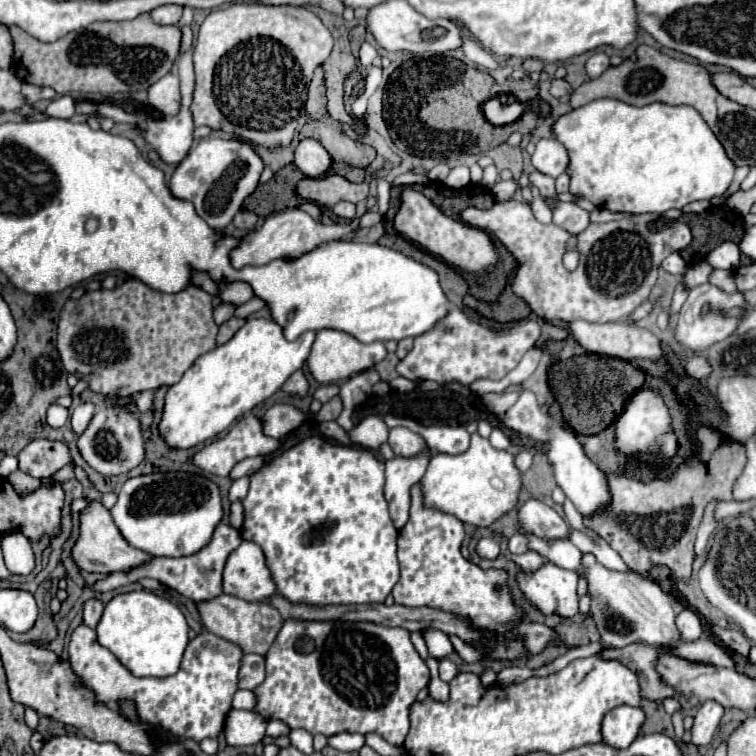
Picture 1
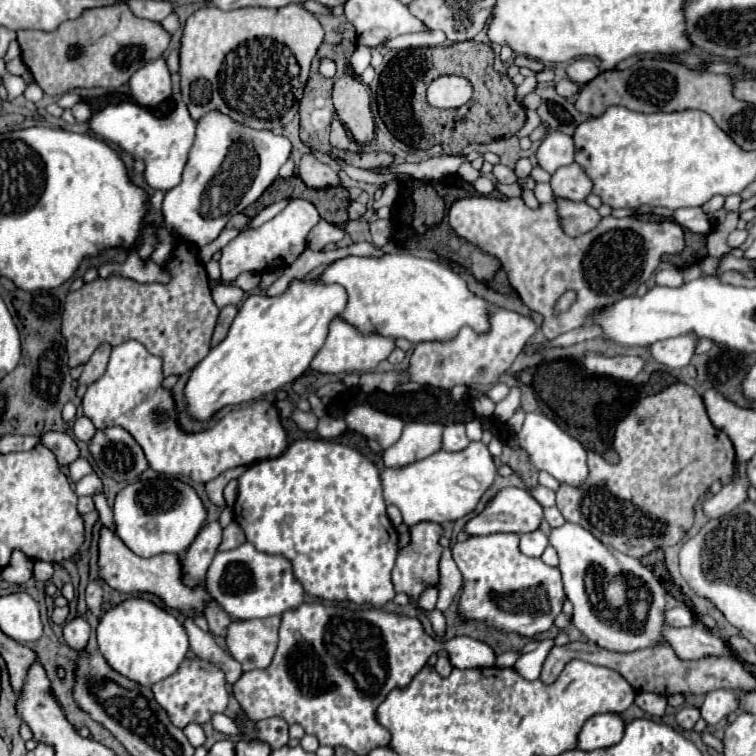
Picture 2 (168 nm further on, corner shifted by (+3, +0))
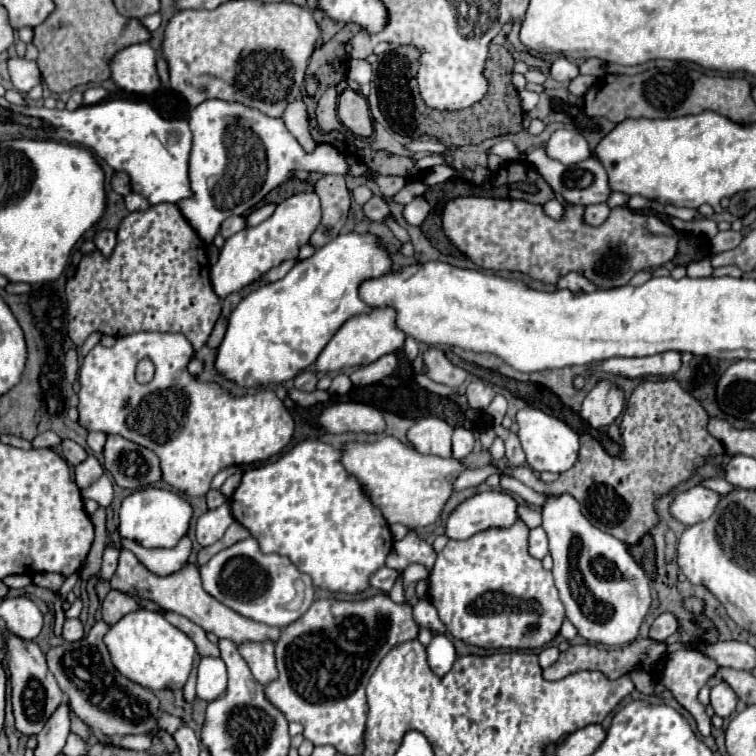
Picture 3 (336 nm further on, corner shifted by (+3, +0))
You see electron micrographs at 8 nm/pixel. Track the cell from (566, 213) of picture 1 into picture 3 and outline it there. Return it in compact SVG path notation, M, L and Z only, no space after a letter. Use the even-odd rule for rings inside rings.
M599 203L599 205L589 205L585 209L585 215L583 215L583 221L587 221L589 225L597 227L601 225L605 219L609 217L609 207L605 203Z

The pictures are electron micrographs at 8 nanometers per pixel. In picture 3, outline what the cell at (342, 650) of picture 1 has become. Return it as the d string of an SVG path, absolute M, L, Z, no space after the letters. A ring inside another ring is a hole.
M377 595L377 597L371 597L371 599L365 599L365 601L337 601L337 599L317 599L311 609L299 617L299 621L293 621L291 625L287 625L285 629L281 629L281 637L275 645L275 659L277 659L277 671L279 671L279 677L271 683L265 685L265 697L267 701L271 701L281 713L285 713L287 721L297 721L303 725L303 735L305 739L311 739L313 745L333 745L339 753L343 755L361 755L363 749L365 749L365 719L367 719L367 703L365 703L365 687L371 679L371 673L375 673L379 661L397 645L405 643L405 641L413 641L417 639L419 635L419 625L415 623L413 615L411 615L411 607L405 603L405 605L397 605L393 603L387 595Z

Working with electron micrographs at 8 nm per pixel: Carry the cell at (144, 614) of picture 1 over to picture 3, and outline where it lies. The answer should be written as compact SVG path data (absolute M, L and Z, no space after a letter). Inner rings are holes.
M137 609L133 613L127 613L125 617L121 617L121 621L111 625L105 637L105 645L119 673L153 691L181 689L189 673L193 671L193 661L195 661L193 641L183 631L173 627L157 611Z

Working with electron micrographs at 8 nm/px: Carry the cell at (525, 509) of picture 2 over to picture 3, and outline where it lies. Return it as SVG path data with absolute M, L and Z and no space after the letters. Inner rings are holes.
M483 491L461 503L447 519L449 539L467 539L479 531L497 527L507 529L517 519L519 503L507 491Z

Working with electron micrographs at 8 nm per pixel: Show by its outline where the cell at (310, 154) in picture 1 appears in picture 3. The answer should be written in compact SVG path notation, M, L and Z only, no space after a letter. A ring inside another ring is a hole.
M323 175L315 183L315 193L321 199L323 219L315 229L315 233L311 235L309 243L319 249L329 241L333 241L339 235L341 227L345 225L347 211L351 205L351 193L347 191L343 175Z

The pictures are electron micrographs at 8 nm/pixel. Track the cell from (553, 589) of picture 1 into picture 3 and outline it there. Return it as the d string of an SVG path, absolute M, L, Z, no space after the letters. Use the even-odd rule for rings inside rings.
M517 521L509 529L487 529L465 541L449 541L437 555L429 575L429 597L453 637L483 649L541 649L557 635L565 619L565 607L557 595L551 571L543 569L541 561L527 553L527 535L529 527Z

